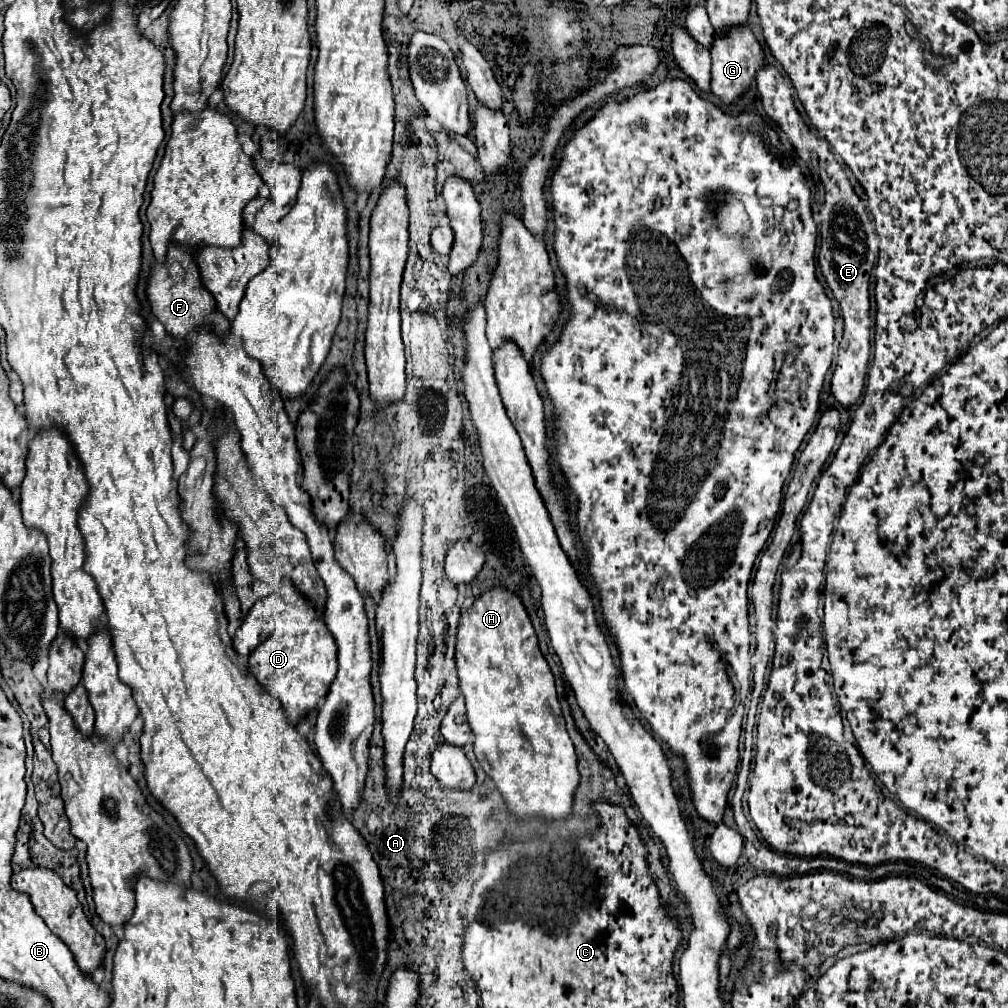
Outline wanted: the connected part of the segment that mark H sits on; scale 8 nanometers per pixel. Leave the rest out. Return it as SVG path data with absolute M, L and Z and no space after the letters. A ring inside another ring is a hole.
M496 587L476 597L468 611L458 619L454 659L460 691L466 699L468 723L474 733L474 755L506 799L510 815L544 815L546 819L564 819L572 809L572 797L580 781L578 759L564 727L554 675L538 647L534 627L520 597L506 587Z

